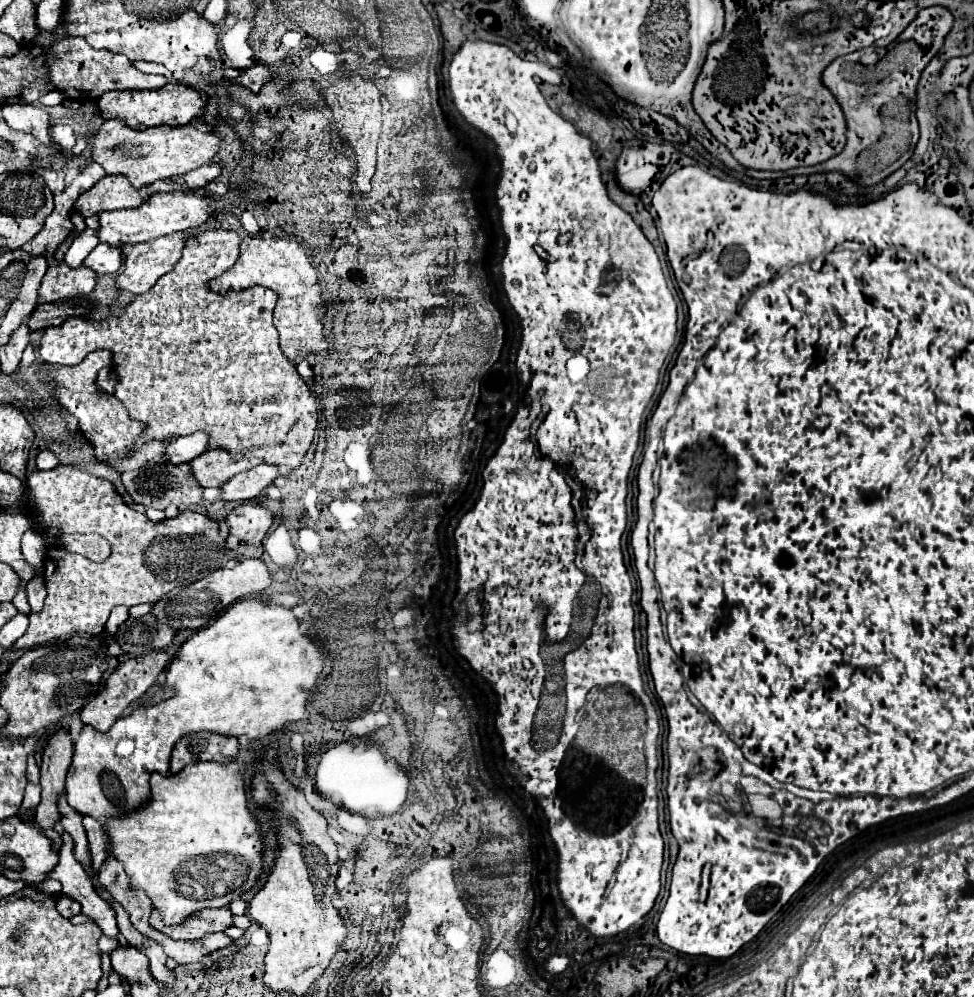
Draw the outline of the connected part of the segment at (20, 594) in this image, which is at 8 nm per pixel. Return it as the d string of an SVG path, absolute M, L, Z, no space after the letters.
M19 578L19 584L17 584L17 592L11 600L15 604L15 608L21 612L21 614L29 614L29 604L27 604L27 590L25 590L25 580Z

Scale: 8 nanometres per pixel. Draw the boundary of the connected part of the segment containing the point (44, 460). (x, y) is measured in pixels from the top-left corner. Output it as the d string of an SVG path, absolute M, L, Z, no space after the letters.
M43 450L43 452L37 454L35 466L37 466L39 470L49 470L49 468L53 468L53 466L57 466L57 464L59 464L59 460L55 458L55 454L53 454L51 450Z

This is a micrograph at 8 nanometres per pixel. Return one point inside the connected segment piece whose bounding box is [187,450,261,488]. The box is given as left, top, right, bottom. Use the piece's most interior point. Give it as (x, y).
(214, 467)

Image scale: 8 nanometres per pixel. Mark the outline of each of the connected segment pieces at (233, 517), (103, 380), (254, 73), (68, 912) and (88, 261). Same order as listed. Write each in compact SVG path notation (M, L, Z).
M239 504L225 516L225 522L229 524L231 536L237 536L245 544L261 544L261 540L265 538L265 532L269 530L269 526L273 522L273 514L259 504Z
M103 368L103 370L99 372L97 382L99 382L101 388L105 388L105 392L113 394L113 390L115 390L115 374L113 374L109 368Z
M255 64L255 66L251 66L251 68L241 70L239 76L235 78L235 84L245 86L245 88L249 88L251 92L259 92L259 88L261 88L265 82L269 82L269 80L271 80L271 72L269 72L265 66Z
M59 894L57 896L57 910L59 914L63 914L65 918L71 918L75 914L81 912L81 904L77 900L73 900L71 896L65 896L65 894Z
M97 244L97 248L85 258L83 266L93 268L95 272L101 272L101 274L117 272L121 268L121 250L109 244Z

